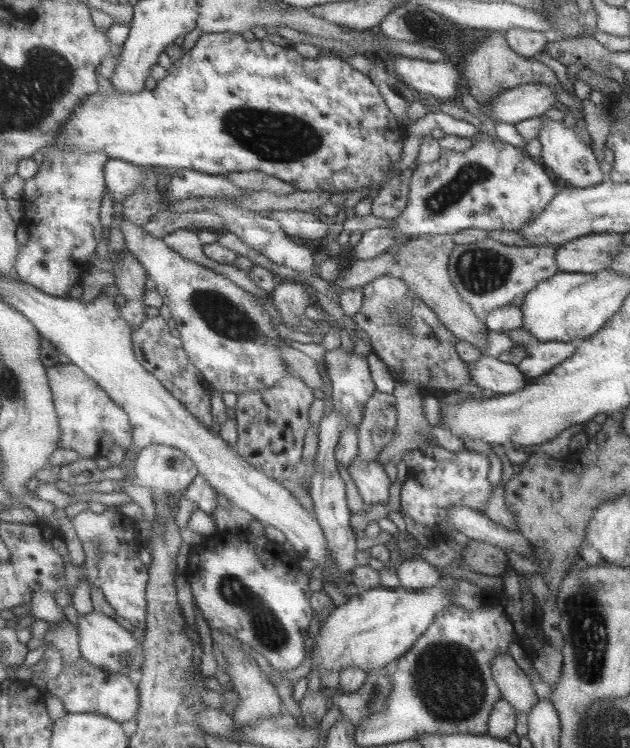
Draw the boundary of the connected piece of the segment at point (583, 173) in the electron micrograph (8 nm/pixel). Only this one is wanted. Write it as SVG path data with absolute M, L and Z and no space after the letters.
M545 115L542 117L543 123L537 136L542 145L541 156L544 167L558 182L564 182L565 186L585 188L600 184L607 179L606 167L600 165L593 148L585 144L573 128L566 126L564 121L552 120Z

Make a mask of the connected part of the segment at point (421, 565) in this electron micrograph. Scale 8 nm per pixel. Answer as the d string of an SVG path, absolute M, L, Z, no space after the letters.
M413 549L413 555L396 568L400 586L406 590L426 590L439 584L441 579L437 567L418 555L420 550Z

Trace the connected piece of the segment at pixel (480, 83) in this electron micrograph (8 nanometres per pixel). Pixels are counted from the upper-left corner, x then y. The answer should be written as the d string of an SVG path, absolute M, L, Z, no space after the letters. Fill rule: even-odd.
M490 30L488 38L484 39L472 54L466 56L466 62L462 68L461 76L468 82L468 88L471 95L479 102L491 102L495 96L498 96L504 90L514 88L518 85L528 83L544 83L555 88L559 101L568 106L570 110L582 108L584 102L576 97L575 93L571 94L564 90L560 81L558 81L554 71L534 57L526 58L514 52L510 48L504 33Z

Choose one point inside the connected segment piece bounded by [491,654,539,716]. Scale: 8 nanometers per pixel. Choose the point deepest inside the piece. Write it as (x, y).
(514, 685)

